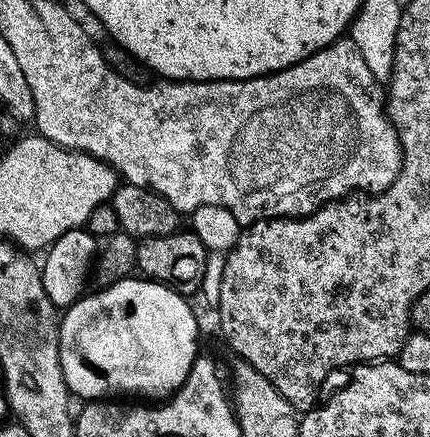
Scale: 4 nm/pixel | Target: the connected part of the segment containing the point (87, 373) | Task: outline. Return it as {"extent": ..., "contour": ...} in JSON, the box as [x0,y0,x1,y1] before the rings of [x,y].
{"extent":[59,278,201,402],"contour":[[[126,278],[118,280],[116,284],[109,285],[107,288],[99,288],[98,290],[94,290],[95,292],[88,291],[86,294],[79,297],[78,300],[75,301],[74,304],[71,305],[70,308],[66,309],[62,313],[61,316],[61,323],[59,325],[59,357],[61,358],[61,370],[63,371],[63,377],[65,378],[65,382],[67,383],[68,389],[72,393],[77,395],[81,395],[87,402],[93,400],[102,400],[104,398],[139,398],[135,396],[163,396],[159,398],[167,398],[170,397],[172,394],[178,392],[180,386],[185,382],[185,378],[189,374],[189,370],[193,366],[193,362],[195,361],[196,356],[200,355],[201,348],[199,348],[199,324],[195,321],[195,312],[193,309],[190,308],[188,297],[179,295],[178,292],[175,291],[174,287],[168,286],[166,284],[160,284],[150,278],[138,278],[139,280],[133,280],[134,278]]]}

